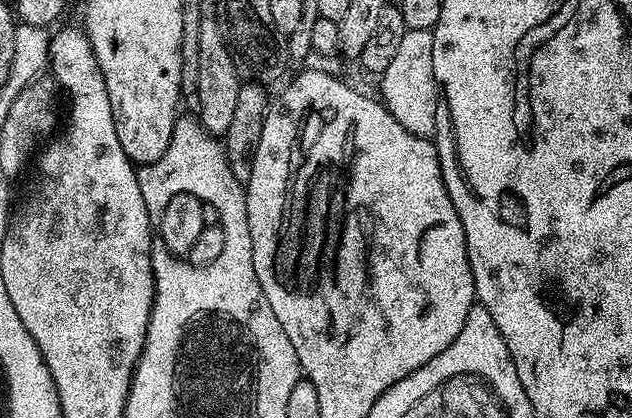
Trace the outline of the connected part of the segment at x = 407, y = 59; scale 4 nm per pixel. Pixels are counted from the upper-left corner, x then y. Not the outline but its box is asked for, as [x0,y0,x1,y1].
[379,30,442,138]

